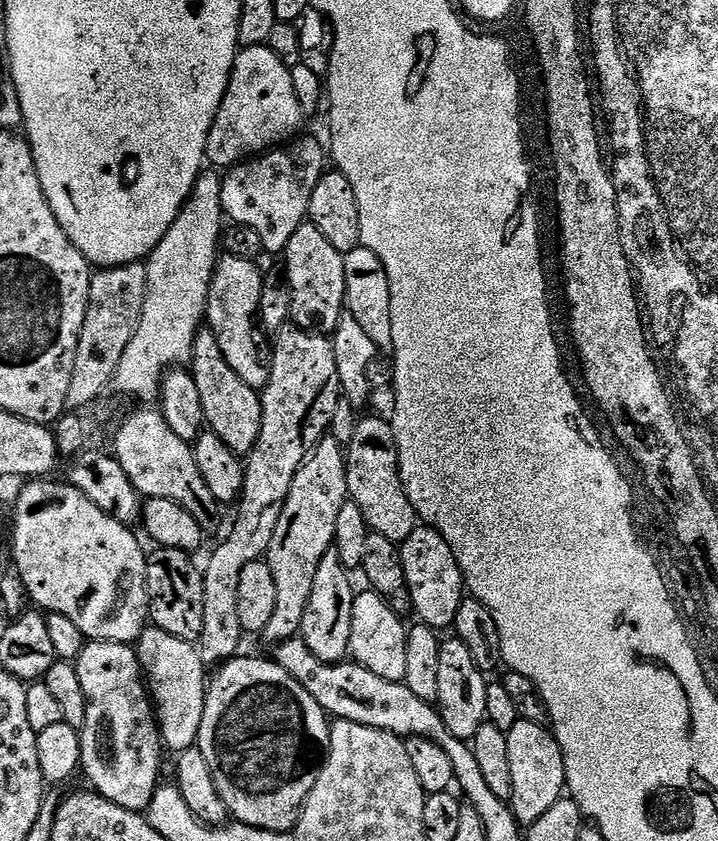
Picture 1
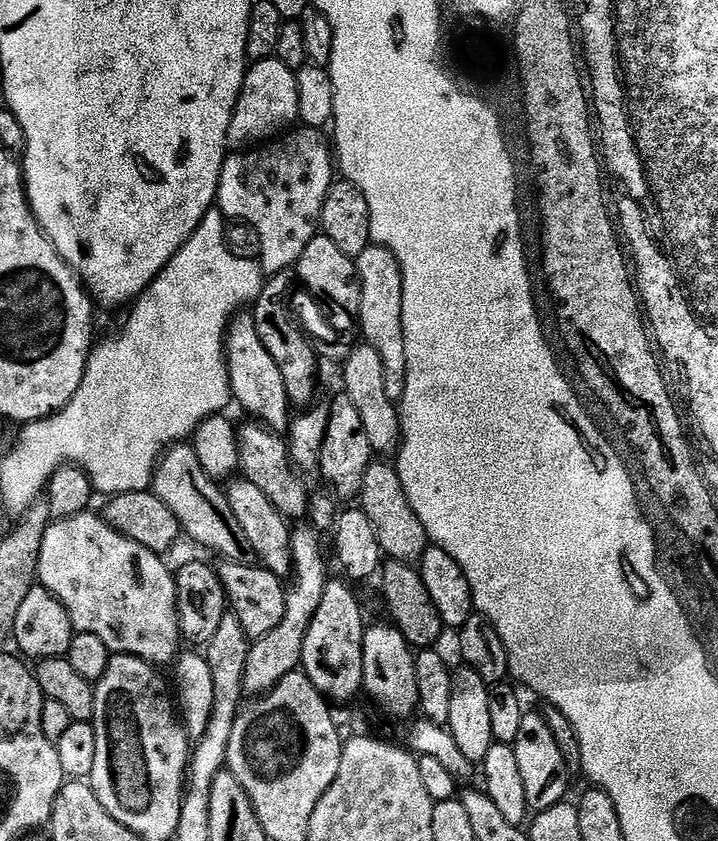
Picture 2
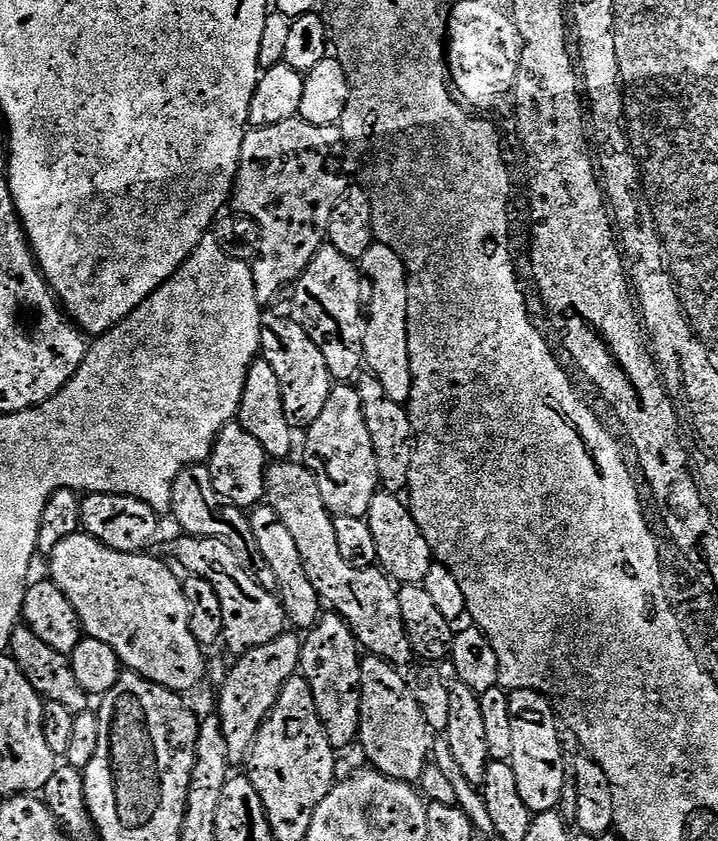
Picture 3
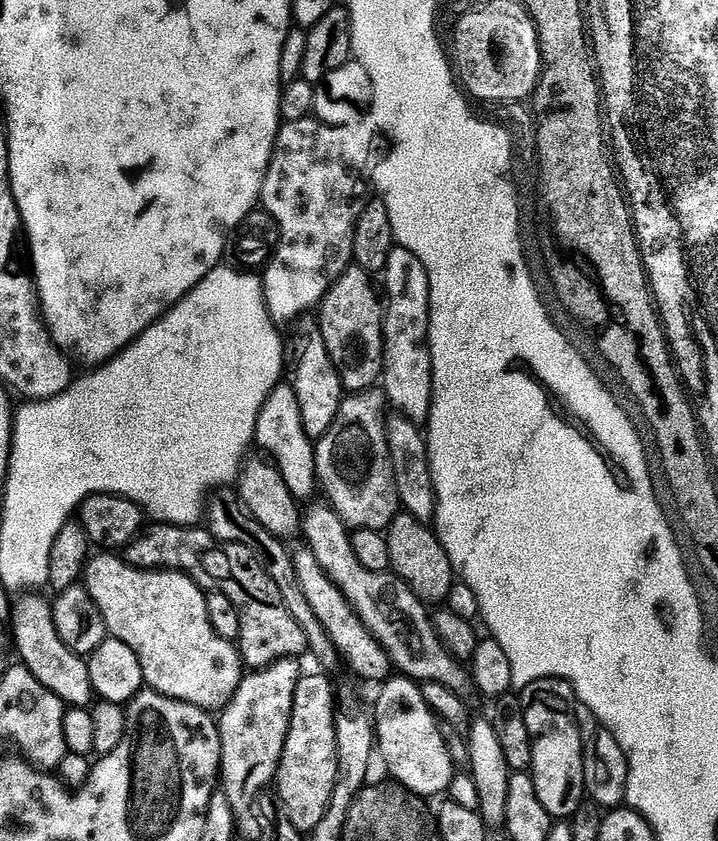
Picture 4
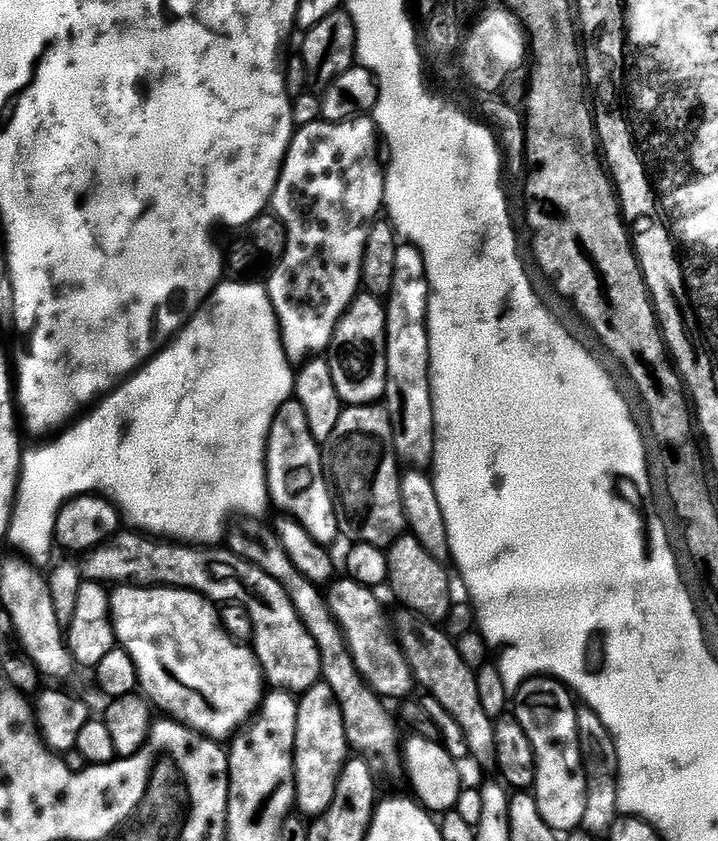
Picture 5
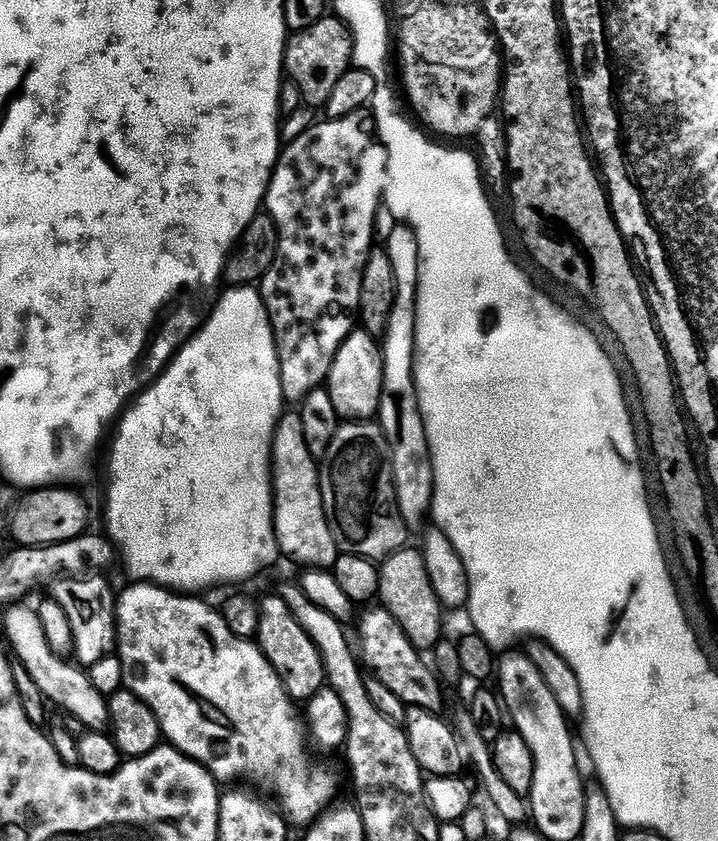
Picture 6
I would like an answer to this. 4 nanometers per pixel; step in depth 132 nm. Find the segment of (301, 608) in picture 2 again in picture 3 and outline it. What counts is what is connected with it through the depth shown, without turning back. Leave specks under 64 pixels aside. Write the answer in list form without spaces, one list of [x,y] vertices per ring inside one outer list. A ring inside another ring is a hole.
[[[285,630],[278,638],[274,638],[270,642],[266,642],[262,646],[252,648],[245,656],[239,657],[235,661],[236,665],[228,672],[228,677],[224,680],[224,689],[218,692],[218,698],[224,701],[224,712],[219,716],[222,730],[228,728],[226,738],[226,746],[232,744],[232,749],[228,751],[228,759],[232,762],[240,762],[244,757],[240,755],[243,752],[247,757],[249,751],[244,749],[244,744],[251,747],[248,740],[252,743],[256,741],[256,735],[253,734],[252,728],[259,731],[260,727],[256,724],[256,720],[261,720],[260,716],[268,717],[268,711],[276,705],[272,701],[272,696],[277,699],[284,685],[280,680],[286,682],[290,677],[297,675],[300,666],[300,645],[302,643],[301,637],[295,631]]]

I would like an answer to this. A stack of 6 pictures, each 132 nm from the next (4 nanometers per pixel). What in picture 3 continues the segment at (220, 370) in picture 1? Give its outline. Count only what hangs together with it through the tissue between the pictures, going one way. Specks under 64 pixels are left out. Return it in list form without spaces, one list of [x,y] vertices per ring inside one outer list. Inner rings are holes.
[[[292,462],[269,463],[264,474],[264,495],[267,507],[273,508],[282,518],[282,526],[290,530],[294,542],[298,546],[298,554],[302,558],[302,566],[306,569],[306,578],[310,578],[314,590],[318,590],[321,601],[336,615],[347,620],[353,634],[363,649],[369,650],[373,656],[382,656],[393,666],[401,670],[407,669],[407,664],[414,660],[414,653],[410,646],[410,638],[402,622],[402,606],[397,585],[379,567],[355,568],[342,558],[338,551],[338,538],[334,535],[334,517],[329,512],[326,502],[322,502],[322,490],[318,490],[318,482],[309,468],[303,463]]]

